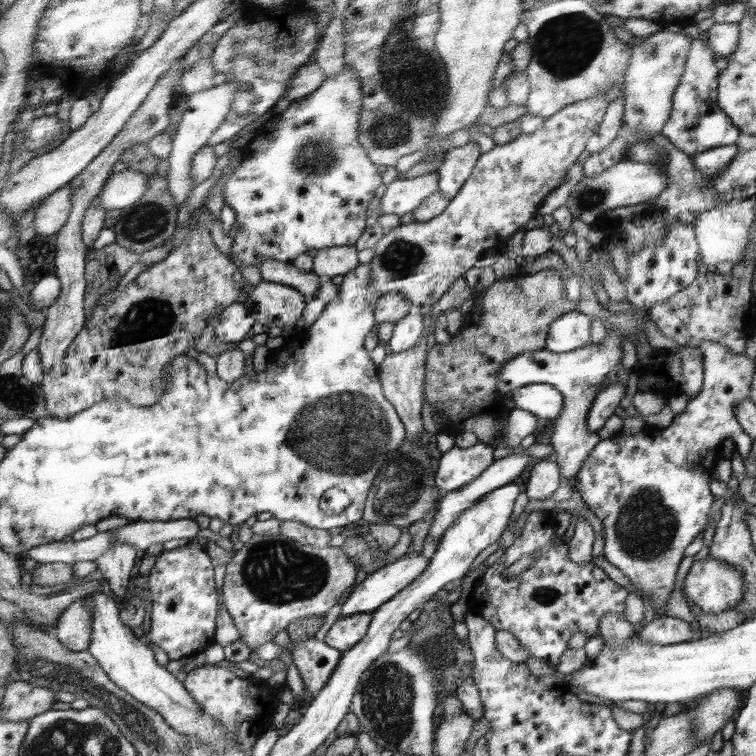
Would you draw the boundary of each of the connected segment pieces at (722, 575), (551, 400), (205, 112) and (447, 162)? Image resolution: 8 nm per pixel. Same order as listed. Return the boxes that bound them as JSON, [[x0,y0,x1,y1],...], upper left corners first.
[[682,554,744,615],[514,384,563,420],[166,81,237,208],[438,141,480,200]]

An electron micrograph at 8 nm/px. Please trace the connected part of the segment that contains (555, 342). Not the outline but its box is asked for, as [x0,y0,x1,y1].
[546,314,591,353]

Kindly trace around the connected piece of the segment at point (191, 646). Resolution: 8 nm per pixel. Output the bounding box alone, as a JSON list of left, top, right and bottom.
[136,544,218,661]

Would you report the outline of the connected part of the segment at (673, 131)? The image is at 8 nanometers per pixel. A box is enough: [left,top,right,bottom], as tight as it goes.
[662,37,740,156]

